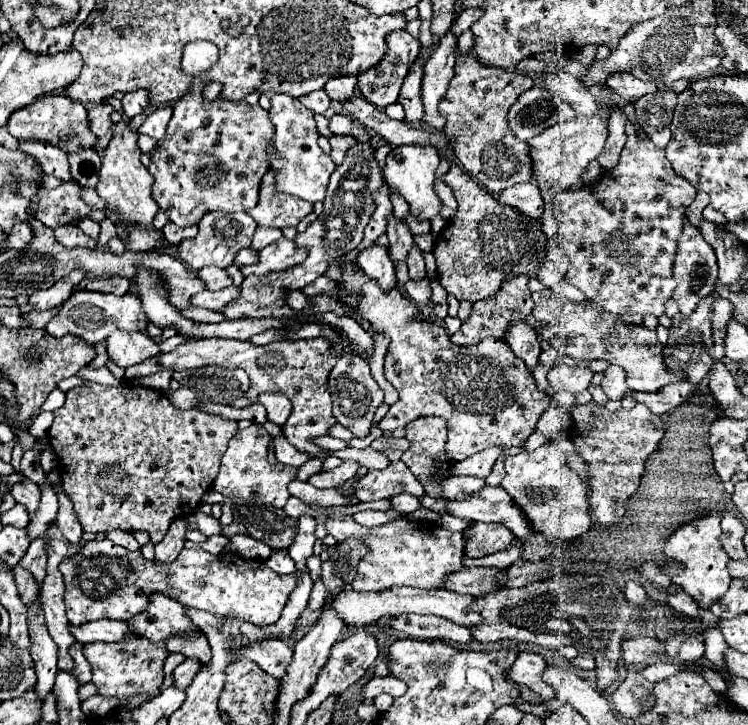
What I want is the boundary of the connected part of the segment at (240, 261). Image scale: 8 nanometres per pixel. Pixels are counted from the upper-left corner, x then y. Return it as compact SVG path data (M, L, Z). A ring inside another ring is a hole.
M242 248L242 250L236 254L236 258L234 258L234 264L236 264L238 268L250 266L250 264L256 264L256 262L258 262L258 252L254 252L252 248Z

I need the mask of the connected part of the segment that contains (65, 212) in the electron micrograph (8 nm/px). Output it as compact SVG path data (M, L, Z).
M42 176L38 192L32 194L36 204L34 218L48 228L64 226L74 218L90 214L90 208L80 198L80 186L72 182L60 182L54 176Z

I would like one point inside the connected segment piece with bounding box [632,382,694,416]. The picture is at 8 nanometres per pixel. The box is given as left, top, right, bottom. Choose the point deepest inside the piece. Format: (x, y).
(667, 397)

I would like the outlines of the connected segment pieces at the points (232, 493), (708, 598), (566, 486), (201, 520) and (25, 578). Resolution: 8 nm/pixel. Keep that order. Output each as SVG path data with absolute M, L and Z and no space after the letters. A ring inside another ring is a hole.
M252 424L244 430L238 430L238 434L230 440L226 454L222 456L222 466L214 482L214 490L218 490L228 498L244 498L244 500L256 498L272 504L274 508L282 508L290 498L288 484L296 478L296 468L284 464L272 466L266 460L268 446L270 446L270 434L264 430L264 426Z
M714 514L714 516L696 518L694 522L680 526L666 540L664 554L680 564L678 568L668 568L672 584L676 584L684 592L688 592L700 608L710 608L720 596L724 596L728 592L728 586L732 580L728 574L728 560L730 558L720 544L720 534L722 534L720 516Z
M546 442L534 452L520 452L508 456L504 462L506 476L502 488L512 496L516 506L532 522L532 528L550 542L576 540L592 526L588 516L588 492L580 476L568 466L568 458L552 444Z
M200 510L192 512L192 514L188 516L188 520L194 522L194 524L198 526L198 530L200 530L202 534L206 534L206 536L214 536L214 534L220 534L220 532L222 532L220 522L218 522L214 516L206 516L206 514L202 514Z
M14 566L12 568L14 574L14 582L18 586L18 594L20 600L24 602L26 608L30 608L32 604L36 604L38 600L38 582L34 580L34 576L30 572L26 572L22 566Z

